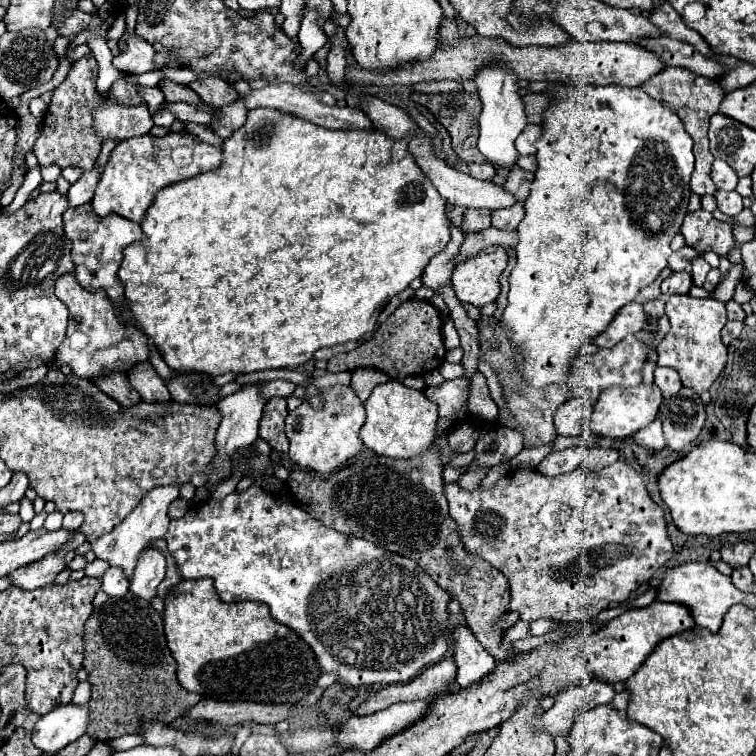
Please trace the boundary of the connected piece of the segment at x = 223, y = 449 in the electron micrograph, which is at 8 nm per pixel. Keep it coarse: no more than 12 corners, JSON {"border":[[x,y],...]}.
{"border":[[261,383],[219,401],[219,467],[259,435],[267,399]]}

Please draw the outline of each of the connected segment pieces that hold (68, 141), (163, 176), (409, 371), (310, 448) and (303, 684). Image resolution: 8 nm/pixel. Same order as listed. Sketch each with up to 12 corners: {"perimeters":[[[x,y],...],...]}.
{"perimeters":[[[93,55],[53,91],[33,153],[39,165],[91,169],[101,151],[91,111]],[[187,131],[139,135],[109,155],[91,201],[141,223],[155,193],[221,165]],[[401,303],[327,371],[373,367],[393,381],[445,363],[441,315]],[[351,387],[305,399],[285,419],[289,459],[331,473],[363,441]],[[211,579],[165,599],[179,683],[295,705],[321,675],[269,607]]]}

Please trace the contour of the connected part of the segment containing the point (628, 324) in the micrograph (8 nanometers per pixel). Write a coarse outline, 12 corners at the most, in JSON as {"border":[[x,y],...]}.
{"border":[[627,303],[593,339],[601,349],[613,347],[645,327],[639,303]]}

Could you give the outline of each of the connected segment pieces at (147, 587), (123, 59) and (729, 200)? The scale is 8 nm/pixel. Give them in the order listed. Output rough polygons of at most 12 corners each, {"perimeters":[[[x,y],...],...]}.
{"perimeters":[[[165,555],[139,557],[131,591],[151,601],[165,577]],[[133,33],[113,59],[131,75],[159,69],[155,49]],[[715,191],[717,209],[729,217],[743,211],[737,191]]]}

